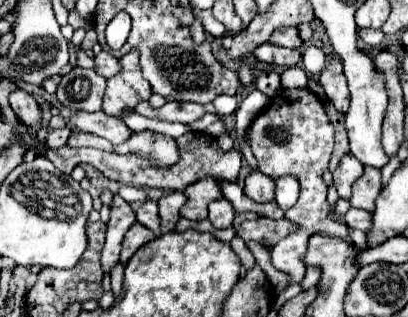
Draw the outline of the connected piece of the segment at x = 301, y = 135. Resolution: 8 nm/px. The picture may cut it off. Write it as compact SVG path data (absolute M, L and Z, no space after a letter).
M281 90L269 108L253 122L249 130L251 150L257 158L257 166L263 174L279 178L279 176L297 176L301 182L301 196L297 204L285 212L285 218L291 220L297 230L287 238L279 240L273 246L271 262L277 270L285 272L289 284L297 284L303 280L306 267L303 254L307 248L309 236L317 232L325 232L339 238L349 238L347 228L341 222L331 220L331 208L327 204L327 186L323 180L323 172L329 166L329 158L333 152L333 126L323 110L323 102L311 90Z

